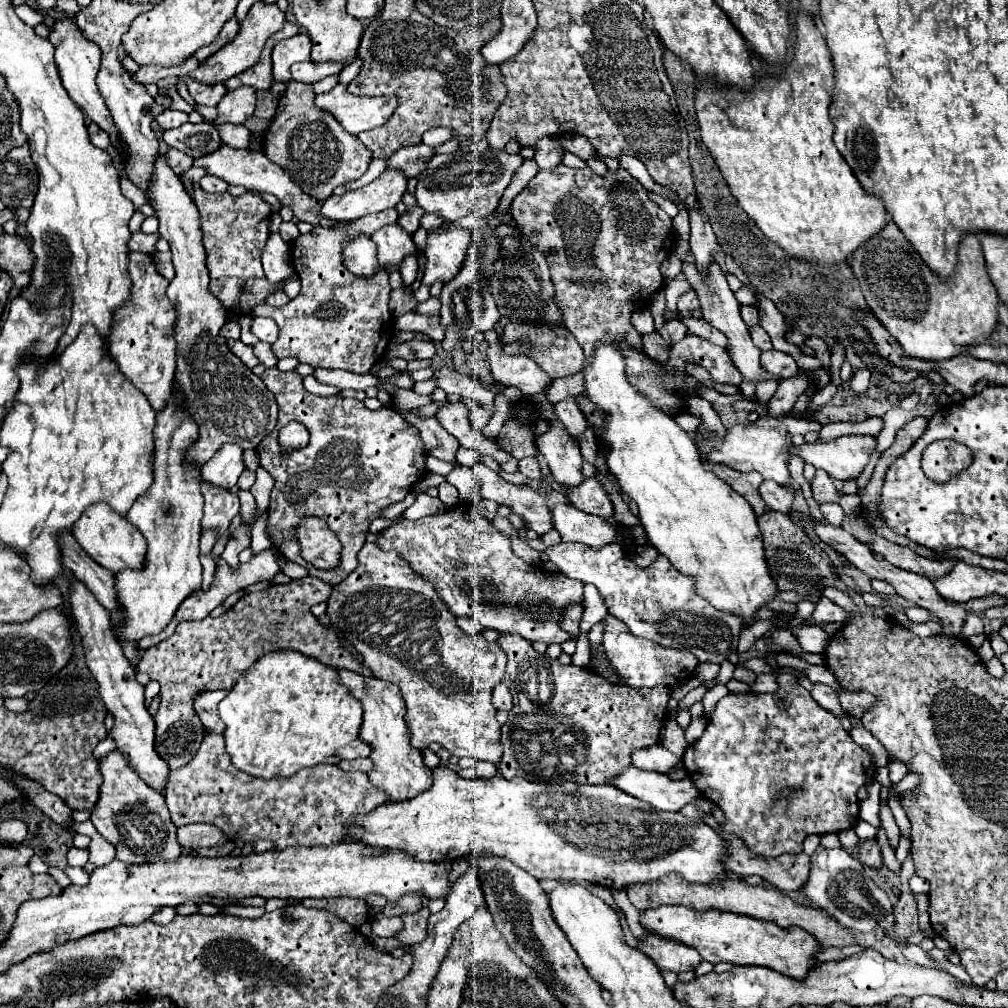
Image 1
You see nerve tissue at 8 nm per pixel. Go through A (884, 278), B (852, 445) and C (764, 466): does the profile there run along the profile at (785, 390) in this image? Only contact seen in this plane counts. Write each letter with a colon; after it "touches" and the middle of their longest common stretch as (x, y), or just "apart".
A: apart
B: apart
C: touches (777, 418)

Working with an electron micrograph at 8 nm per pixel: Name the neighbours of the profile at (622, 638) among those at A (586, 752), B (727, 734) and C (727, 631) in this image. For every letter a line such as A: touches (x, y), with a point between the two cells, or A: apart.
A: touches (643, 686)
B: apart
C: touches (651, 639)

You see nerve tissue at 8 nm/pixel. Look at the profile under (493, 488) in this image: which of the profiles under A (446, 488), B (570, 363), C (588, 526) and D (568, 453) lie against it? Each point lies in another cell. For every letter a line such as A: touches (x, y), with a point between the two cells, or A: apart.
A: apart
B: apart
C: touches (551, 518)
D: apart

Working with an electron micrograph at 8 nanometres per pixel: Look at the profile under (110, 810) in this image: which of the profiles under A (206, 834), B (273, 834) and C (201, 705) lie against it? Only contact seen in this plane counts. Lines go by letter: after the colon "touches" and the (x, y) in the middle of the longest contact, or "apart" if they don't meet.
A: touches (177, 837)
B: touches (168, 810)
C: apart

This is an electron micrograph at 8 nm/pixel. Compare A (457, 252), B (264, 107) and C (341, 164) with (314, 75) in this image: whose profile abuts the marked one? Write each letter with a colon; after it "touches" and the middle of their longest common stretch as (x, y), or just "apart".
A: apart
B: apart
C: touches (300, 81)

